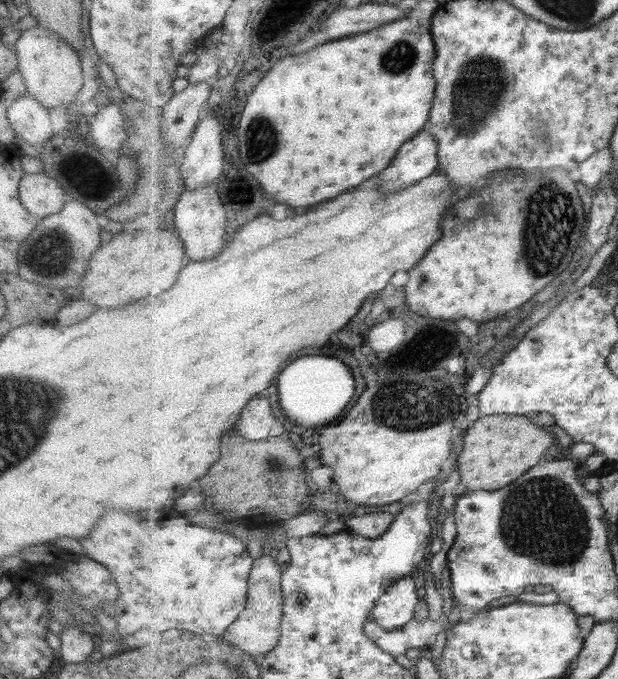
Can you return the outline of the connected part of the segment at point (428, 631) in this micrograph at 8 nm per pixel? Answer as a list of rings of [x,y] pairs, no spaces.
[[[445,618],[433,620],[414,619],[403,629],[387,631],[380,624],[370,620],[365,626],[367,636],[377,643],[379,648],[391,656],[405,656],[411,648],[426,652],[435,642],[440,632],[448,631],[449,624]]]

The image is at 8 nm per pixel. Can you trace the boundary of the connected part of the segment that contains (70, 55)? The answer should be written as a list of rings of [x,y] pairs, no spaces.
[[[38,27],[21,32],[13,46],[18,61],[16,68],[23,78],[26,93],[47,110],[63,104],[71,107],[77,92],[83,86],[81,59],[71,46],[61,41],[55,33]]]

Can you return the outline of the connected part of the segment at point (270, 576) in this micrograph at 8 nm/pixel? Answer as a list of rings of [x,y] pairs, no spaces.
[[[274,553],[254,560],[254,568],[248,582],[248,599],[246,609],[224,633],[222,639],[231,642],[239,649],[255,655],[262,660],[267,653],[277,648],[282,638],[282,620],[284,615],[284,596],[282,593],[281,566]]]

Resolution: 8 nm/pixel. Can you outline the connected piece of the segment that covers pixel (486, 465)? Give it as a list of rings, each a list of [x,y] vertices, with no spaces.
[[[491,414],[479,416],[465,432],[465,452],[461,462],[461,482],[467,486],[468,493],[477,490],[501,490],[511,484],[527,470],[543,463],[545,452],[553,446],[553,433],[538,426],[534,418],[516,414]]]

